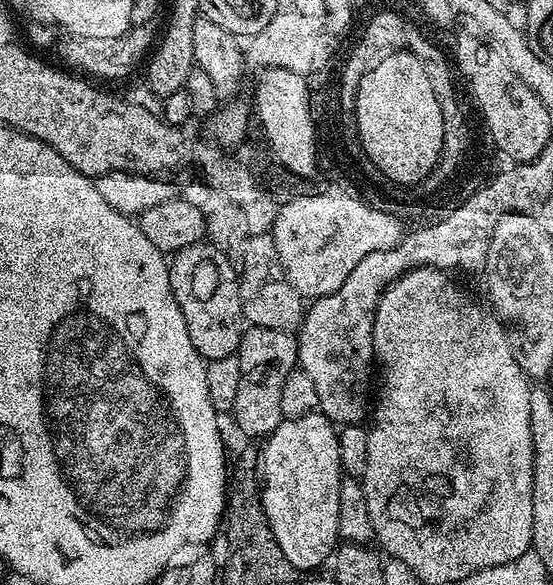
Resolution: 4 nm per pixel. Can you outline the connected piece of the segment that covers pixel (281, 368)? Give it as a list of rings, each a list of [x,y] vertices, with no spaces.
[[[250,325],[243,332],[236,356],[240,359],[240,388],[232,418],[240,432],[262,439],[284,420],[280,407],[281,392],[288,375],[299,364],[298,339],[293,332],[284,329]]]

